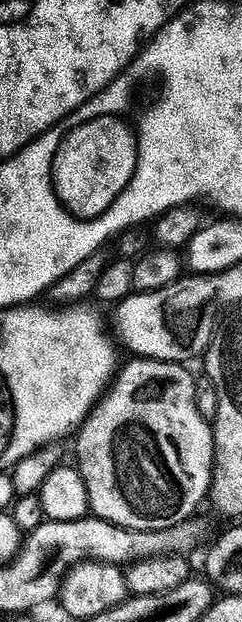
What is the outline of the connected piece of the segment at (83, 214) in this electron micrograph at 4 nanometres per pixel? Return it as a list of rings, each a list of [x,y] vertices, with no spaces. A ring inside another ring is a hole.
[[[95,116],[84,124],[67,132],[55,145],[51,160],[53,182],[57,182],[57,194],[61,206],[75,212],[75,218],[95,218],[108,212],[109,206],[121,198],[129,186],[139,161],[139,142],[134,131],[115,132],[115,120],[111,116]]]

